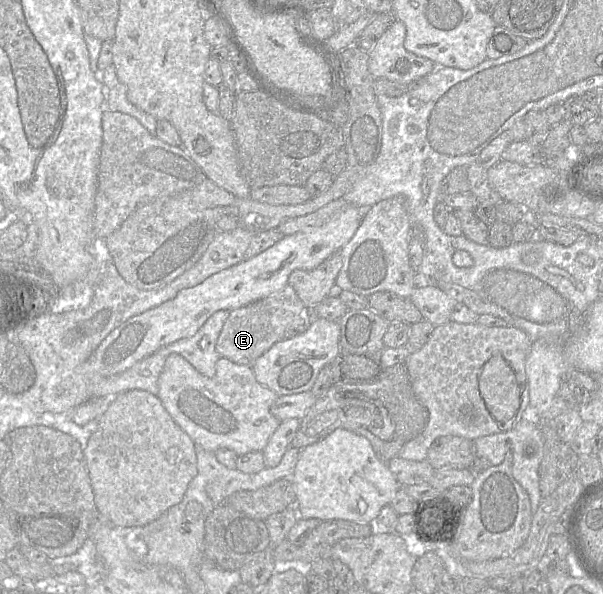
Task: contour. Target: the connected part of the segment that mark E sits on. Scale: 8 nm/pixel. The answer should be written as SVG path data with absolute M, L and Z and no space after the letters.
M287 285L261 300L231 310L216 342L216 351L237 364L252 366L254 361L275 343L304 332L312 318L292 287Z

